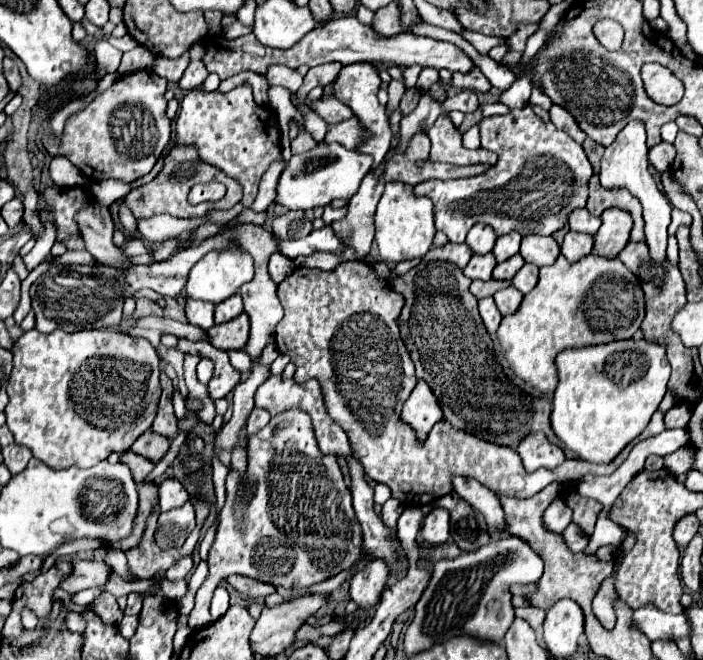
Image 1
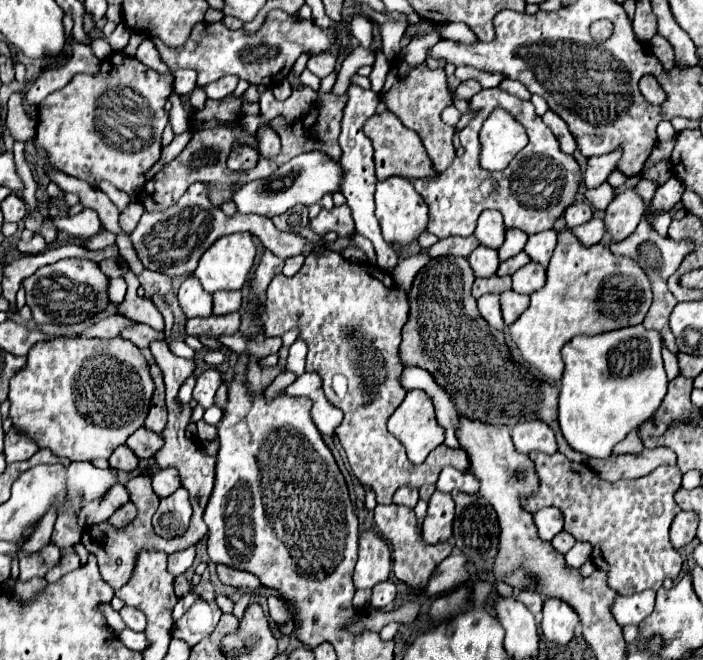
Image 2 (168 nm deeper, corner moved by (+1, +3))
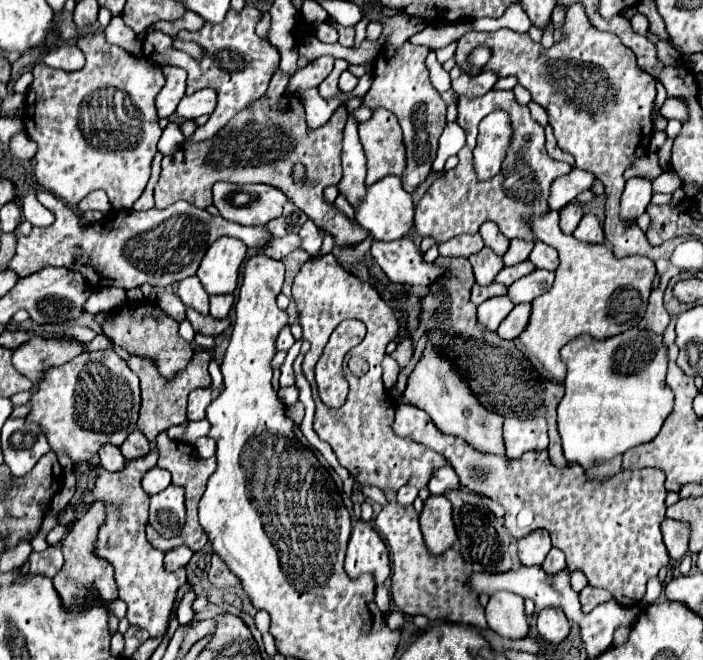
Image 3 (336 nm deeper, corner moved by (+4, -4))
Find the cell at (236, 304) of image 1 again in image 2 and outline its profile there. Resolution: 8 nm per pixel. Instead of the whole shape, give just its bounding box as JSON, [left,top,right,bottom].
[214,292,242,314]

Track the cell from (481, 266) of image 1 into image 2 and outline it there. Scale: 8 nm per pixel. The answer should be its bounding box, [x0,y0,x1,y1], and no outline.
[468,246,498,278]

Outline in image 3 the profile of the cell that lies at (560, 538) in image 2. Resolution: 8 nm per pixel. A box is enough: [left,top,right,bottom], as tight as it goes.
[541,549,565,575]

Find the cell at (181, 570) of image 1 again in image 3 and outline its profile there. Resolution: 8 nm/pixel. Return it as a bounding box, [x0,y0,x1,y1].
[165,545,193,571]

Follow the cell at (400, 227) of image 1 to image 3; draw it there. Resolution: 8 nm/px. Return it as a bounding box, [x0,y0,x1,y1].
[355,175,413,241]

